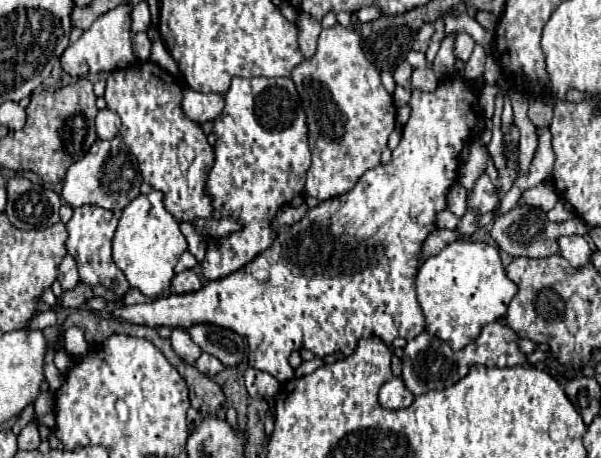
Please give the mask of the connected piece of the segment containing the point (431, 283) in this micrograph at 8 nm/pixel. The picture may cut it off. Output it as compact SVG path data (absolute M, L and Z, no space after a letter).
M456 240L456 242L448 244L436 256L430 256L418 268L418 274L416 274L416 296L418 296L418 304L424 312L424 318L426 318L426 332L430 336L444 340L454 350L464 348L466 344L474 342L486 324L502 320L506 316L508 304L516 296L516 292L518 292L518 286L506 276L498 248L494 248L486 242Z

